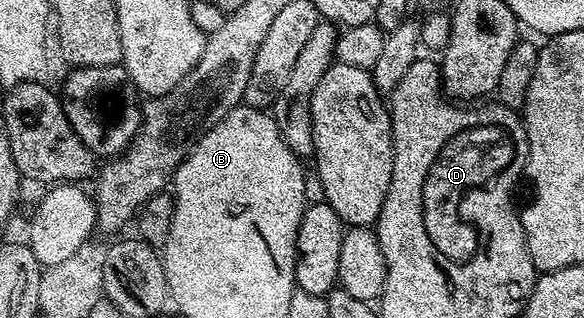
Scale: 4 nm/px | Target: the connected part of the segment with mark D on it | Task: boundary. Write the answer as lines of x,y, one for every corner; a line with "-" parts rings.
476,122
455,130
443,140
431,160
431,167
424,171
422,190
419,193
419,217
422,218
423,232
431,232
431,250
433,256
457,256
467,258
475,254
481,238
475,230
465,230
459,226
465,212
465,198
477,198
487,190
487,194
495,192
495,122

